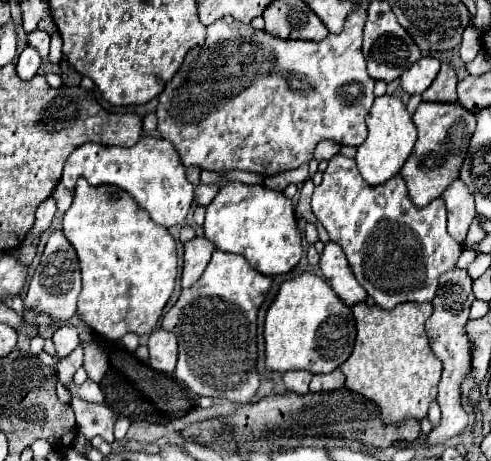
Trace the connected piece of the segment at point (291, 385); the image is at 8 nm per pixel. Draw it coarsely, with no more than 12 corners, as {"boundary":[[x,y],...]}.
{"boundary":[[307,370],[285,372],[289,392],[307,394],[311,376]]}

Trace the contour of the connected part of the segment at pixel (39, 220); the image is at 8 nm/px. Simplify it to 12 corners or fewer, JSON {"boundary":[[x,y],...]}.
{"boundary":[[55,200],[39,204],[35,224],[25,240],[39,240],[51,226]]}

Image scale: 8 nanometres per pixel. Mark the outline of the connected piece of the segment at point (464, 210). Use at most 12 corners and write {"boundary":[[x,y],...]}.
{"boundary":[[457,178],[445,192],[449,234],[463,242],[473,222],[473,194]]}

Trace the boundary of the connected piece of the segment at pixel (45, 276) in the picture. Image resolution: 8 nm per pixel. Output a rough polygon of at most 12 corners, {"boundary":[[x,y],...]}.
{"boundary":[[53,230],[25,306],[69,320],[81,272],[75,248]]}

